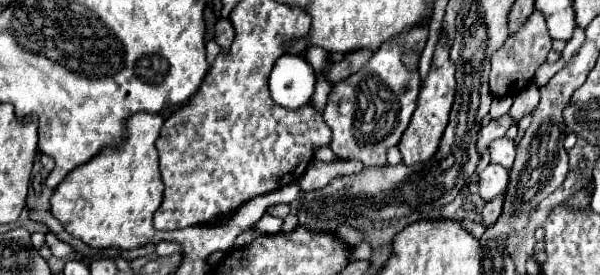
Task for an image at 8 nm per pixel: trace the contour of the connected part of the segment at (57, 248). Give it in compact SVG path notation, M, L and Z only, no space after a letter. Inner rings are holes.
M47 233L47 235L45 235L45 241L47 241L47 245L51 247L51 253L53 253L55 257L71 257L71 255L75 253L75 249L73 249L69 243L59 241L53 233Z

